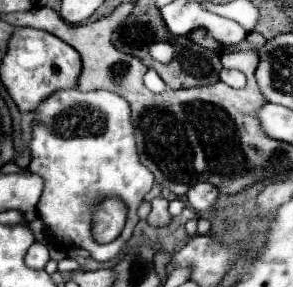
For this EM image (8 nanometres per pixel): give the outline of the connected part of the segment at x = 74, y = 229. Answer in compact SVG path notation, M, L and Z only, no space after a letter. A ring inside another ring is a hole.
M67 89L53 93L49 101L37 107L31 139L33 161L29 169L43 177L45 193L37 205L39 217L45 221L47 235L57 247L83 247L95 261L111 261L121 255L139 221L137 209L145 193L153 187L153 173L141 165L131 125L129 105L111 91L83 93ZM97 197L119 197L127 205L127 223L121 235L101 245L91 237L91 211Z

